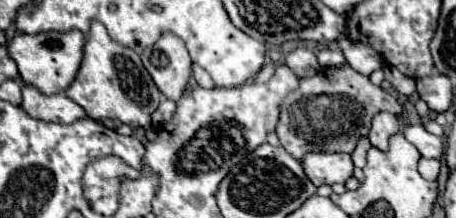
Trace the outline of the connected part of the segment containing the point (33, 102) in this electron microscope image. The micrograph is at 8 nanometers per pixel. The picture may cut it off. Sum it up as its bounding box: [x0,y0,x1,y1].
[21,85,85,123]

